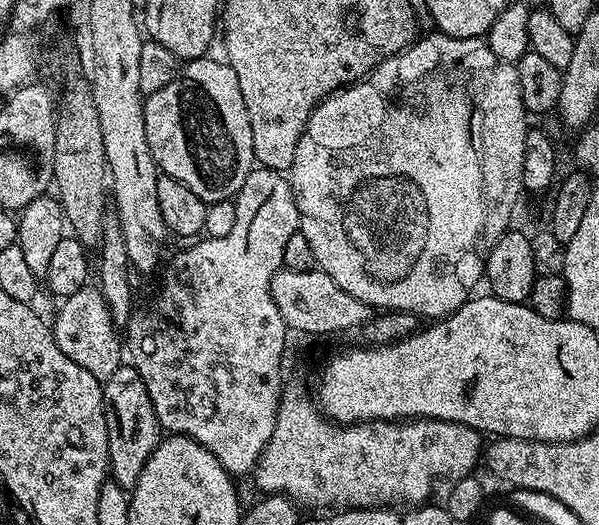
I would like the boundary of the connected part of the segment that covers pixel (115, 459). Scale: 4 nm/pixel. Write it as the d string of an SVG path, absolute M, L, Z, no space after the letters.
M120 366L109 374L107 380L102 381L103 402L107 405L107 463L109 465L109 476L122 488L134 490L141 478L141 470L145 470L145 462L149 462L149 454L159 445L161 429L157 410L153 410L153 402L149 398L149 390L145 390L145 382L141 382L141 374L130 366Z

